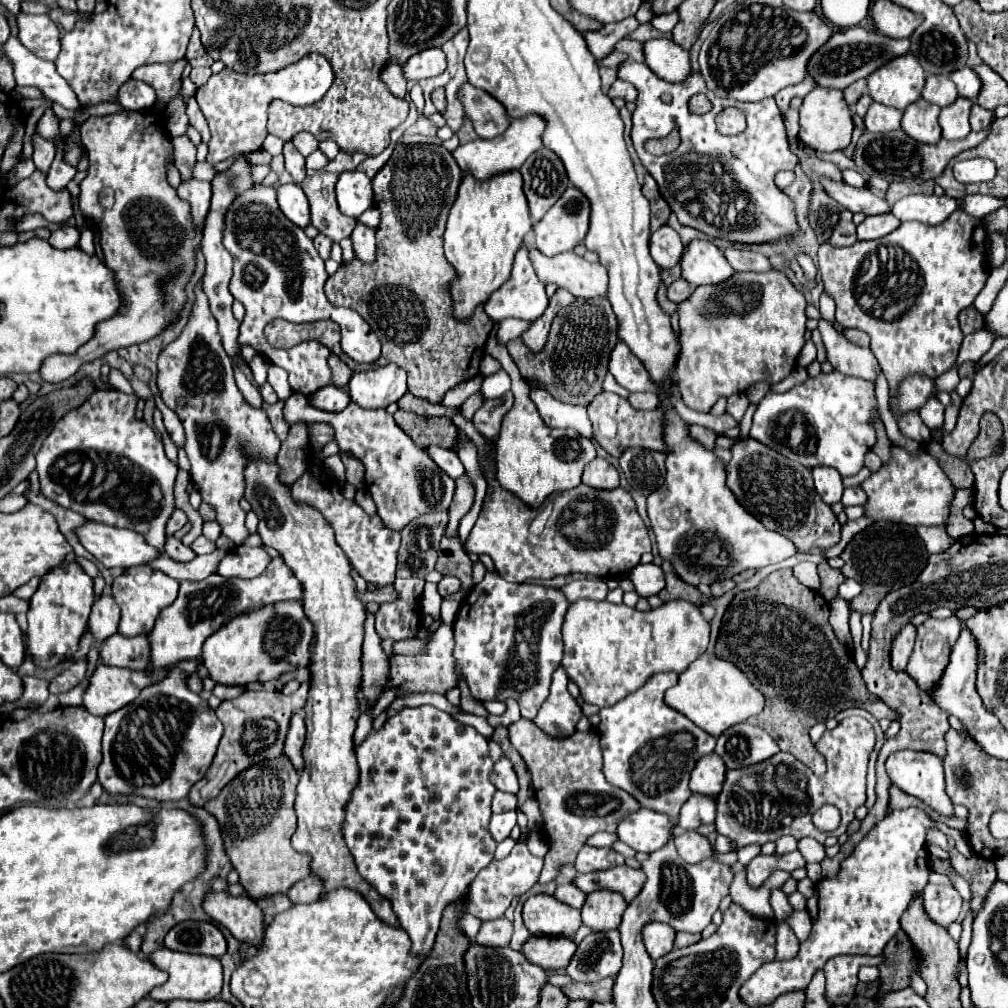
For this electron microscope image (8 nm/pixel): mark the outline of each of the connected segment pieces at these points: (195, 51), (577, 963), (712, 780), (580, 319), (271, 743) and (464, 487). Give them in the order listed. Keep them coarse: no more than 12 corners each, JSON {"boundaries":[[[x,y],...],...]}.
{"boundaries":[[[194,30],[186,60],[198,58],[204,54],[200,42],[200,32]],[[592,932],[568,976],[596,982],[622,968],[620,932]],[[712,752],[696,762],[690,790],[716,798],[726,766]],[[578,298],[532,352],[506,344],[526,380],[568,404],[602,392],[618,342],[606,298]],[[250,692],[224,700],[224,736],[188,800],[204,806],[240,772],[284,750],[294,694]],[[468,474],[456,480],[450,504],[448,538],[458,534],[458,524],[474,504],[472,480]]]}

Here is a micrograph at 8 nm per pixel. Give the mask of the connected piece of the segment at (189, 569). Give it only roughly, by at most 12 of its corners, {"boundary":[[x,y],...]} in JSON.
{"boundary":[[216,550],[180,564],[164,554],[148,562],[176,580],[204,580],[224,554]]}

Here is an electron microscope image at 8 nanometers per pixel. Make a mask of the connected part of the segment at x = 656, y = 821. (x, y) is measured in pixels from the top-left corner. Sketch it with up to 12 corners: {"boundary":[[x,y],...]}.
{"boundary":[[640,808],[618,826],[618,840],[636,852],[662,848],[672,822]]}

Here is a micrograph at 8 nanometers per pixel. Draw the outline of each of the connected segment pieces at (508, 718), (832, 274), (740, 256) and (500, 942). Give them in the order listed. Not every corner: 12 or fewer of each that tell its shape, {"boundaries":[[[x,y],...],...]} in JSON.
{"boundaries":[[[508,700],[502,716],[488,716],[490,726],[510,726],[520,720],[520,708]],[[964,212],[822,244],[836,320],[872,336],[890,390],[956,364],[984,288]],[[726,248],[736,272],[768,272],[770,260],[760,252]],[[496,918],[480,926],[476,944],[508,946],[512,922]]]}

